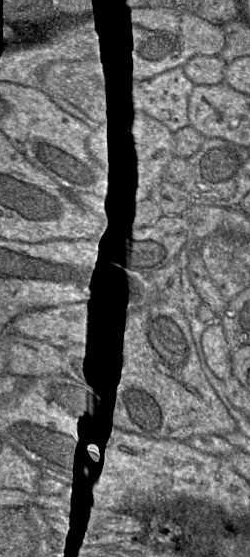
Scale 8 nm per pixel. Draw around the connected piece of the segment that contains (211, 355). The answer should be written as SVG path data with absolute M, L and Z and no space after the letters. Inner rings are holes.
M219 321L208 324L201 343L206 363L211 371L222 381L229 379L232 376L231 350Z

